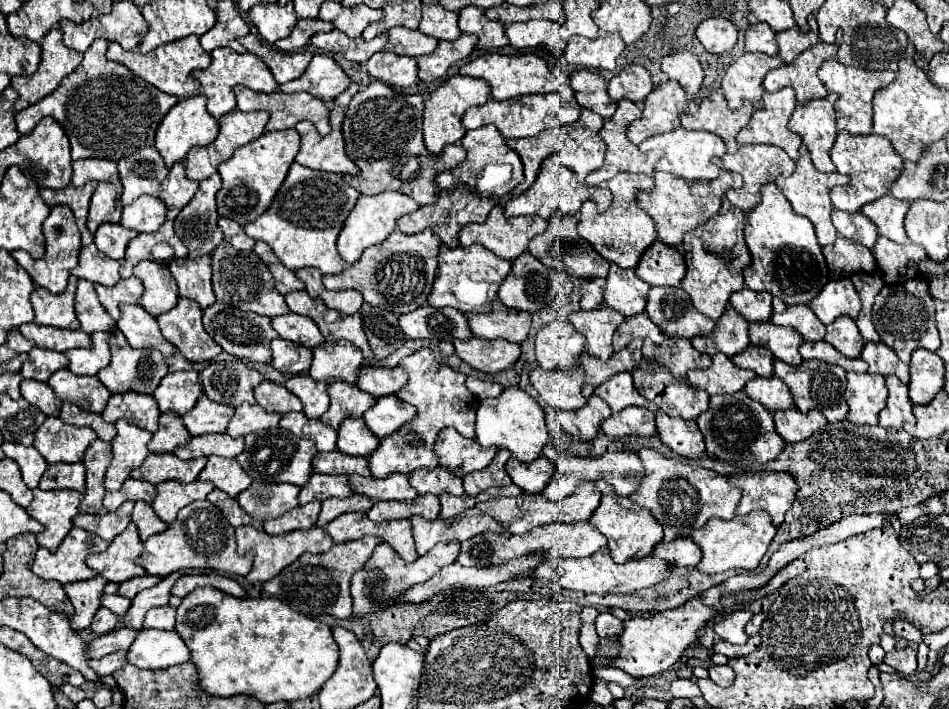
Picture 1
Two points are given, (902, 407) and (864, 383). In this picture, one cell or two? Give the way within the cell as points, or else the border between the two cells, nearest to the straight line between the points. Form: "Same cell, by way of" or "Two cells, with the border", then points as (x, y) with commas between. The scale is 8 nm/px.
Two cells, with the border (877, 425), (879, 413), (886, 407), (886, 400), (888, 399), (888, 389), (886, 388), (885, 377)

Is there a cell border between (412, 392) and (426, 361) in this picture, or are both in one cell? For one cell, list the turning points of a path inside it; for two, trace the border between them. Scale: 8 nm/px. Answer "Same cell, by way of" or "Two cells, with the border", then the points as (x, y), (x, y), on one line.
Same cell, by way of (418, 378)

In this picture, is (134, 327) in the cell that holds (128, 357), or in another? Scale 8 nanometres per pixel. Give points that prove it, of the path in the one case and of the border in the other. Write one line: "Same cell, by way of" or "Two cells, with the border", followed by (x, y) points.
Two cells, with the border (117, 327), (122, 331), (122, 334), (124, 334), (132, 348), (158, 350), (158, 352), (167, 357)

